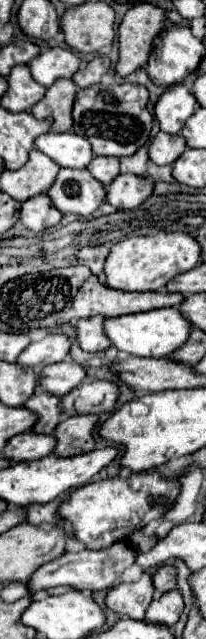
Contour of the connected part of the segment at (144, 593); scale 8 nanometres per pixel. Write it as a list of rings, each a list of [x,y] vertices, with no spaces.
[[[143,572],[141,580],[137,582],[121,582],[107,590],[105,606],[119,616],[129,616],[133,620],[143,620],[147,606],[153,600],[153,582],[151,574]]]

